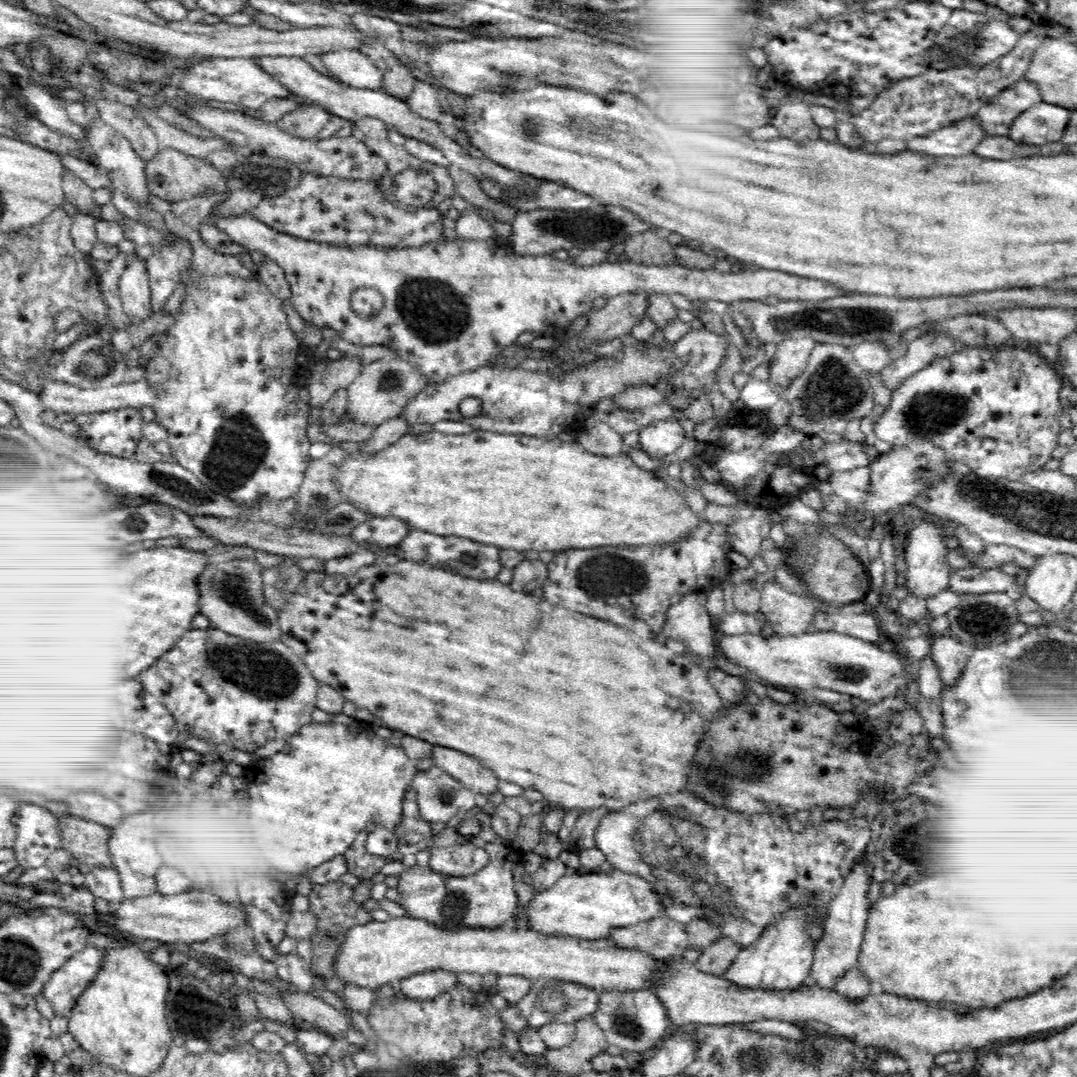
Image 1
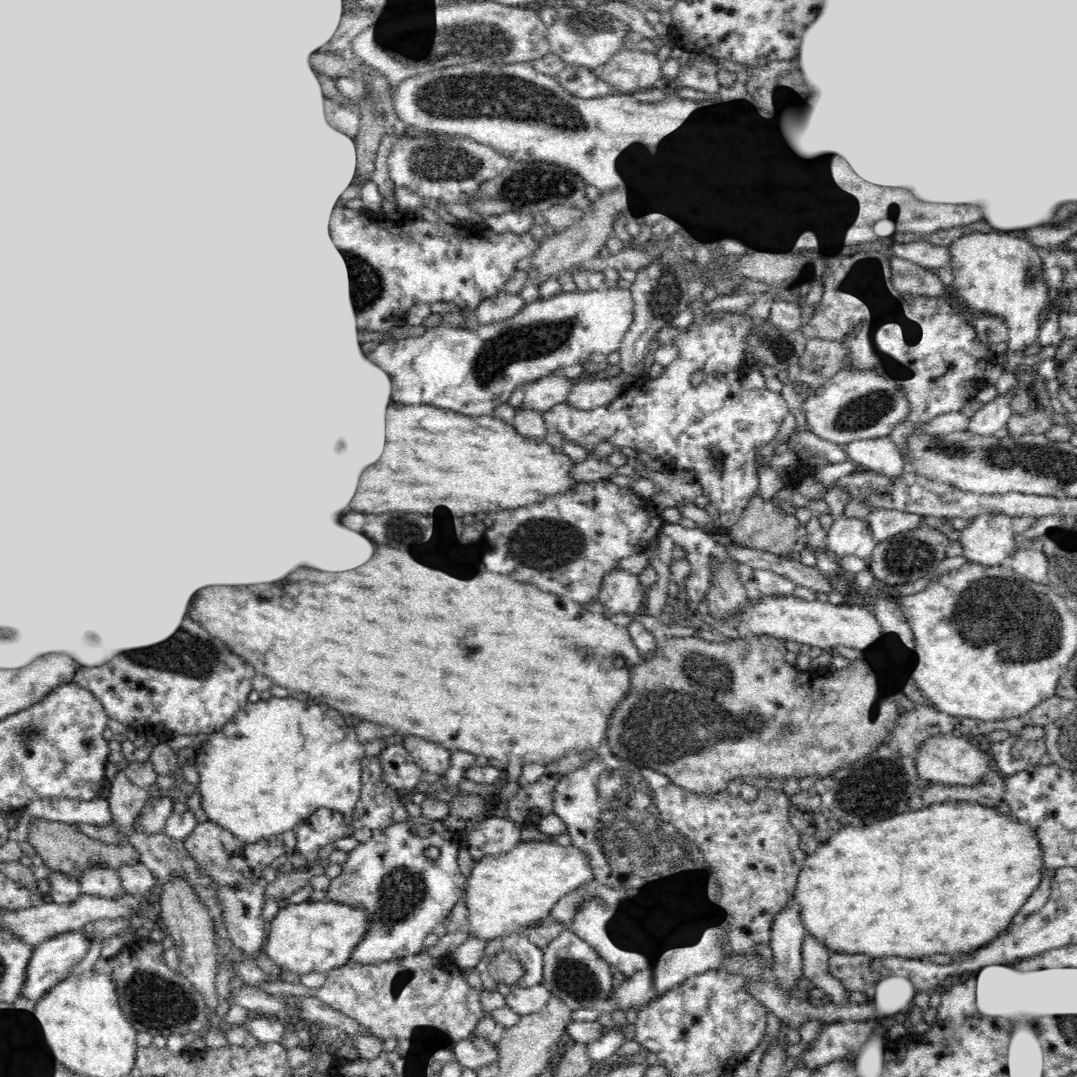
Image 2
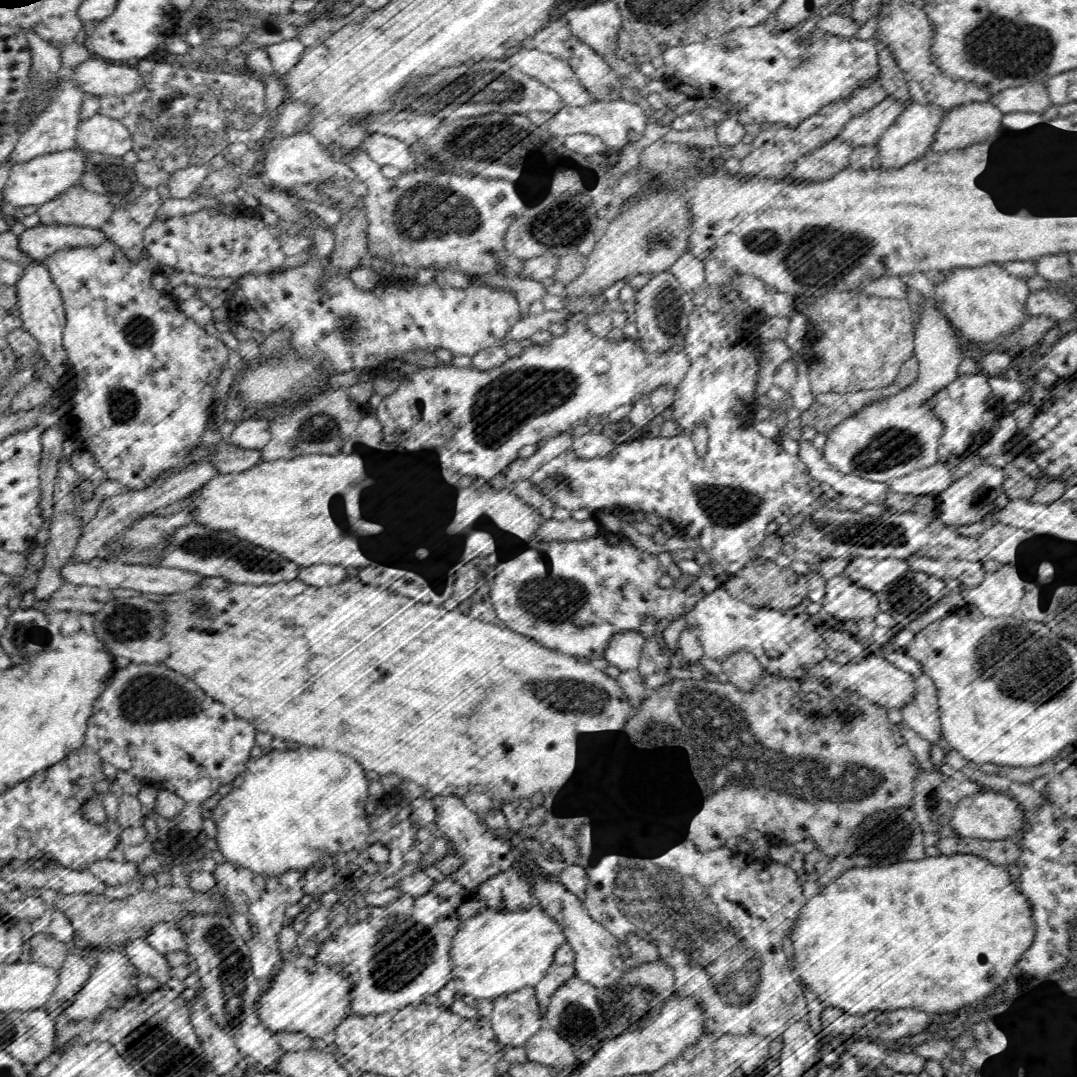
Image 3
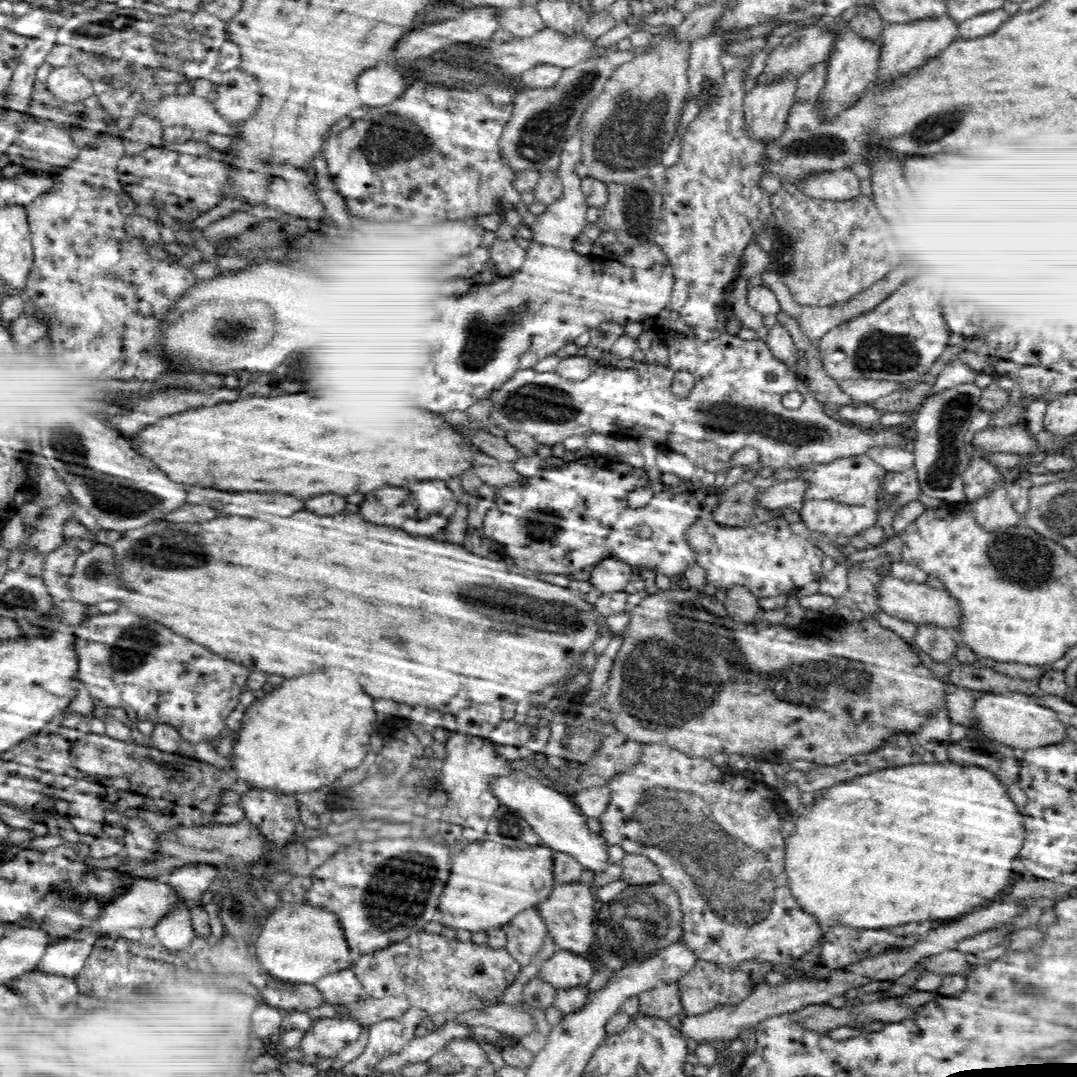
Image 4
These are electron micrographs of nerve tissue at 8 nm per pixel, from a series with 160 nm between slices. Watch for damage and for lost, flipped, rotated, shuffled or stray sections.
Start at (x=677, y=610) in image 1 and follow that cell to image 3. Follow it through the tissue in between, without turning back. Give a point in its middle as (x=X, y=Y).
(x=624, y=651)

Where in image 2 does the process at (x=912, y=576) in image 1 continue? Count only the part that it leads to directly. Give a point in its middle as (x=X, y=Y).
(x=848, y=535)

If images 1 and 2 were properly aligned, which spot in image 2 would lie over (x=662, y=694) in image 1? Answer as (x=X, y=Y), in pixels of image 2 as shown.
(x=603, y=657)

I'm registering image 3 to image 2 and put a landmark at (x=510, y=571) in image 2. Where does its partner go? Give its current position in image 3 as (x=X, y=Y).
(x=518, y=623)

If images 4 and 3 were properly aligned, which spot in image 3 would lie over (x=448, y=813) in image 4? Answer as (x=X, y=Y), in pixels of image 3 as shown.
(x=443, y=884)

